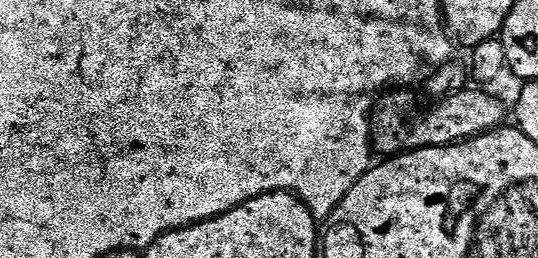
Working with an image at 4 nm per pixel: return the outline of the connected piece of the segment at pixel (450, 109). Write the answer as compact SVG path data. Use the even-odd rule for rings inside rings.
M395 88L386 91L374 105L371 114L371 145L372 149L383 158L390 158L395 155L402 155L407 151L415 151L418 148L441 148L445 145L456 144L463 140L475 139L487 132L495 131L504 125L507 108L501 101L491 97L488 91L474 90L468 88L459 91L456 95L448 96L446 100L434 105L426 116L417 116L413 119L415 112L415 100L411 93L405 88Z

